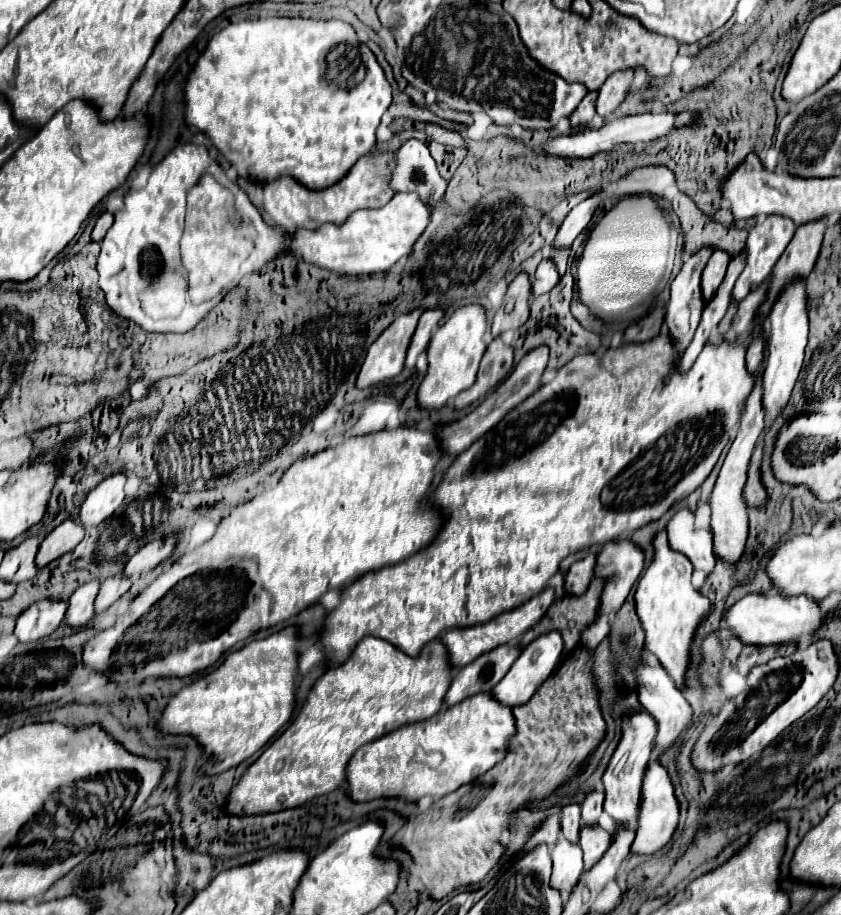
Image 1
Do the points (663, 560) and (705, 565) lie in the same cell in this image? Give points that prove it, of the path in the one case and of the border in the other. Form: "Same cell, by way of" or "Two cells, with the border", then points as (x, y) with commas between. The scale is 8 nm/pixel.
Two cells, with the border (665, 530), (667, 531), (671, 548), (684, 553), (690, 559), (693, 569)

